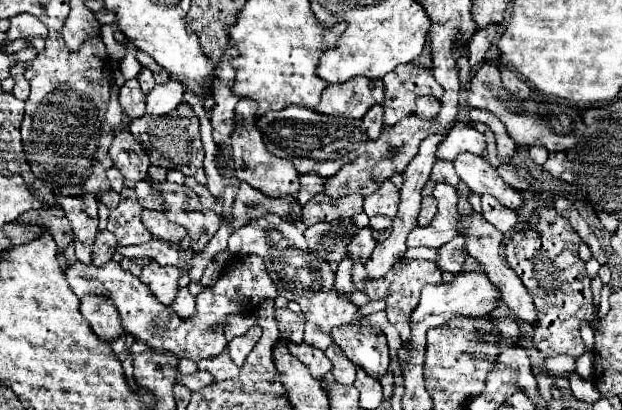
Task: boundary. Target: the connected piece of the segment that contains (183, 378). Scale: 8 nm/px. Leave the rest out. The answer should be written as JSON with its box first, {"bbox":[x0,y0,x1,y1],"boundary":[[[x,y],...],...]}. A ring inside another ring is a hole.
{"bbox":[178,371,214,391],"boundary":[[[198,371],[194,375],[180,375],[178,377],[178,383],[180,385],[186,385],[190,391],[198,391],[206,385],[212,385],[214,383],[214,377],[210,373],[204,373],[204,371]]]}

